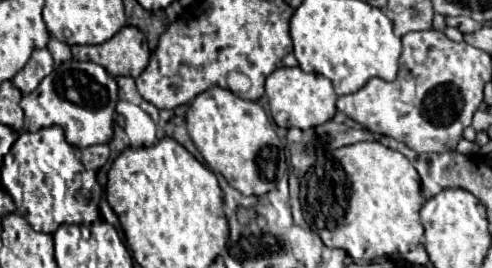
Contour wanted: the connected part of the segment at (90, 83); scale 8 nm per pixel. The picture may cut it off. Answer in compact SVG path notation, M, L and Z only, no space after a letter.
M66 61L56 67L36 91L22 97L24 109L24 131L38 131L42 127L58 125L64 129L66 141L78 149L108 143L112 139L112 117L118 101L118 89L112 75L96 63Z

